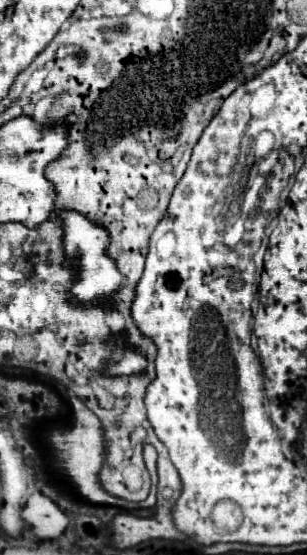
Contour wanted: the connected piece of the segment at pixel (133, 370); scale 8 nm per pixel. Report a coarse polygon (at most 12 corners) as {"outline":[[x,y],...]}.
{"outline":[[125,350],[119,362],[105,366],[109,376],[145,372],[145,358]]}

